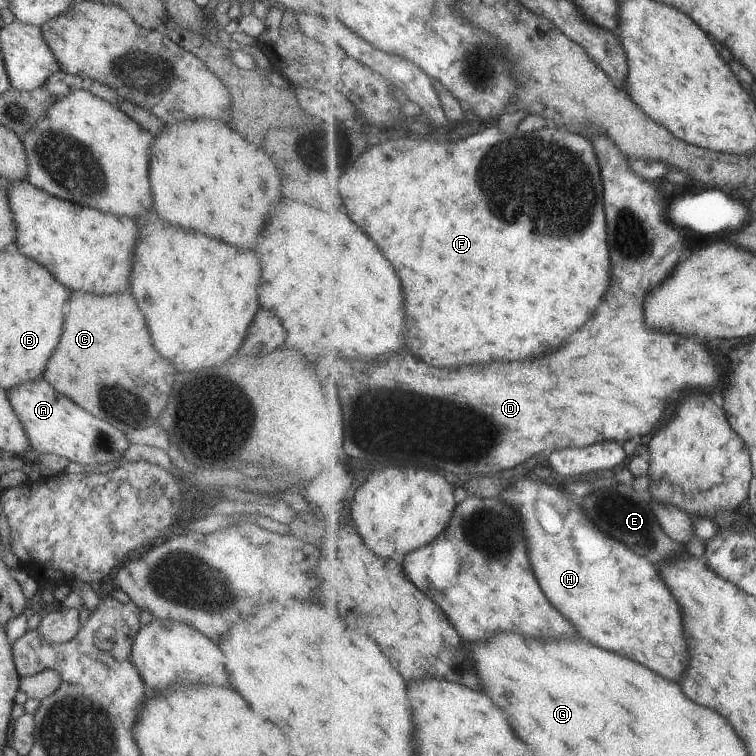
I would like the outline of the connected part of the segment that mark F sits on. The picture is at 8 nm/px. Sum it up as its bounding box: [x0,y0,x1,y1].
[340,124,612,366]

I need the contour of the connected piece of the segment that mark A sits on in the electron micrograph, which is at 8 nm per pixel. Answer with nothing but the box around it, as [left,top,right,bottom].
[5,379,130,464]

